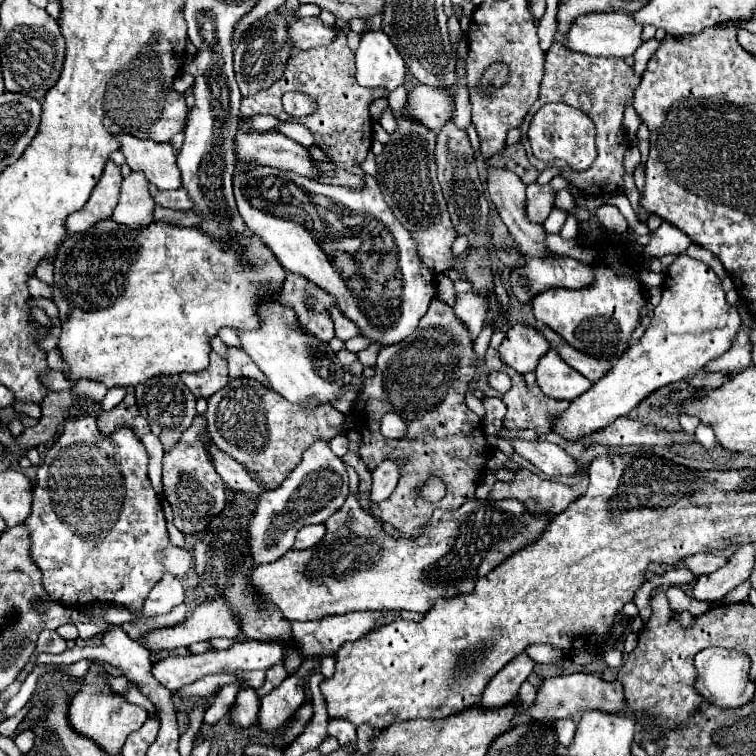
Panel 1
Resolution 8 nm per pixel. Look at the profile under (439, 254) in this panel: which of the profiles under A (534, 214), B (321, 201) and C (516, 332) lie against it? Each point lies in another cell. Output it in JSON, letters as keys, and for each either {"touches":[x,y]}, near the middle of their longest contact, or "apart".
{"A":"apart","B":{"touches":[402,226]},"C":"apart"}

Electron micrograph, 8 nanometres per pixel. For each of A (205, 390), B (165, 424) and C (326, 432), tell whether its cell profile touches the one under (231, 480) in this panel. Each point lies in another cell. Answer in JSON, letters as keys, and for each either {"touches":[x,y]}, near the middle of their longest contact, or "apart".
{"A":"apart","B":"apart","C":{"touches":[238,462]}}

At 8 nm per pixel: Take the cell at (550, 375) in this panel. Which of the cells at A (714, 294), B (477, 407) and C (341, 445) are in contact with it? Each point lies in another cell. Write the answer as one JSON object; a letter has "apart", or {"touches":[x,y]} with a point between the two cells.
{"A":{"touches":[581,394]},"B":"apart","C":"apart"}

